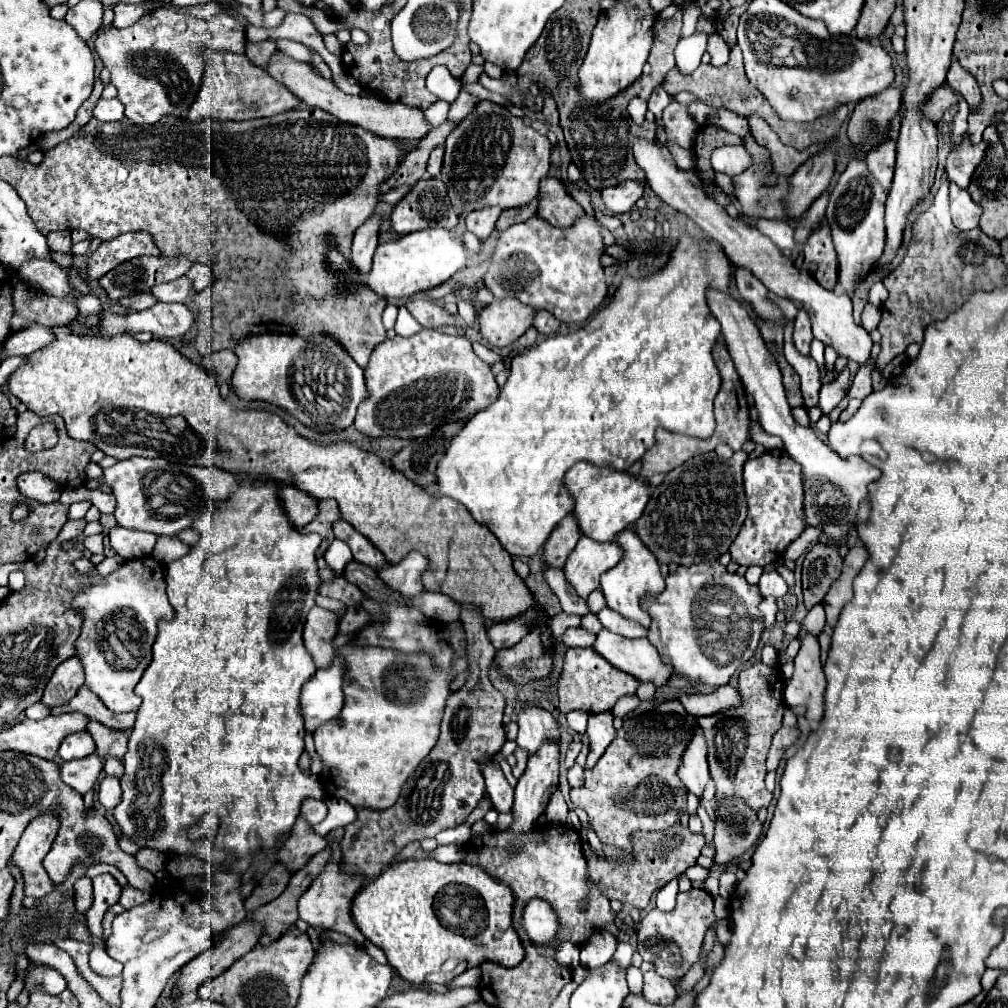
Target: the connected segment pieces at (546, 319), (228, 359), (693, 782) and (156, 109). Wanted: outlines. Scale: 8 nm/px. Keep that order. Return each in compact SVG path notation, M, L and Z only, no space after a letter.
M546 310L536 312L536 316L534 316L534 328L536 328L542 336L554 334L554 332L558 330L558 326L560 326L560 320L552 318L552 314L548 314Z
M220 350L204 358L204 368L222 380L230 380L234 364L236 364L236 356L232 350Z
M698 724L694 726L694 736L682 754L678 776L690 792L702 796L704 786L708 782L708 762L706 762L706 740Z
M160 8L128 28L110 26L110 30L98 32L94 50L110 70L110 80L118 88L118 98L124 104L124 116L132 124L148 126L166 114L186 116L204 74L202 50L216 48L244 54L244 40L244 24L228 14L198 20L184 18L184 14L172 8Z

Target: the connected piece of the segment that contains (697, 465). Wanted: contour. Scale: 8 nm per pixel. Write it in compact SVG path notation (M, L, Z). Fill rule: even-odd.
M744 450L734 452L734 456L726 460L718 458L716 452L708 452L690 458L664 476L664 482L654 488L642 518L634 522L634 530L658 562L690 566L716 560L728 552L748 512L742 486L742 466L746 460L748 454Z

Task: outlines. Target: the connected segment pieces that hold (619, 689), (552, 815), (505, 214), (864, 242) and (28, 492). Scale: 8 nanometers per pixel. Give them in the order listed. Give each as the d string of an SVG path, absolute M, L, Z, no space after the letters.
M568 648L564 656L562 674L558 680L558 710L568 714L572 710L584 710L588 714L600 714L612 710L616 700L626 694L634 694L640 682L630 674L614 668L592 648Z
M557 789L544 810L548 823L564 823L569 809L561 791Z
M538 198L532 200L528 206L520 206L516 210L502 210L502 214L500 214L498 222L496 222L496 230L502 232L502 230L506 230L512 224L518 224L518 222L528 220L536 212L536 208L538 208Z
M852 160L848 168L840 174L828 202L826 210L826 222L832 228L834 236L834 248L838 254L840 264L840 284L850 294L854 292L858 280L872 268L876 258L880 258L880 252L884 250L884 202L886 202L886 190L876 182L876 178L870 174L864 160Z
M38 471L26 472L18 476L18 492L30 500L48 504L56 502L62 494L62 486Z

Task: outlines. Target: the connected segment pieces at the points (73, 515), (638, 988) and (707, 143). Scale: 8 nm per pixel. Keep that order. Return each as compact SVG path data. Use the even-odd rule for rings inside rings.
M84 500L84 502L74 502L74 504L70 506L68 518L70 518L70 520L78 520L78 518L82 518L90 506L92 506L92 502L88 502L88 500Z
M628 968L628 986L630 986L630 992L636 992L640 994L642 992L642 972L638 968Z
M714 124L702 126L696 134L696 142L694 142L694 162L696 162L696 170L700 174L700 178L710 184L716 186L716 178L714 178L714 170L710 166L710 154L714 148L722 146L722 144L740 144L742 140L736 134L730 134Z

